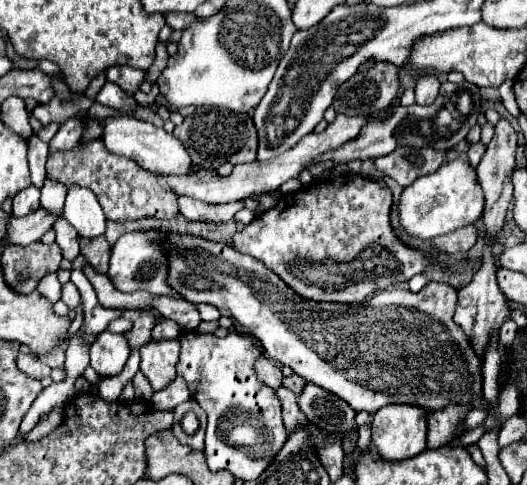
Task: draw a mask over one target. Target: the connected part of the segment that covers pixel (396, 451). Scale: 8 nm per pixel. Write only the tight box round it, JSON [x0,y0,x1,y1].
[373,405,427,461]

